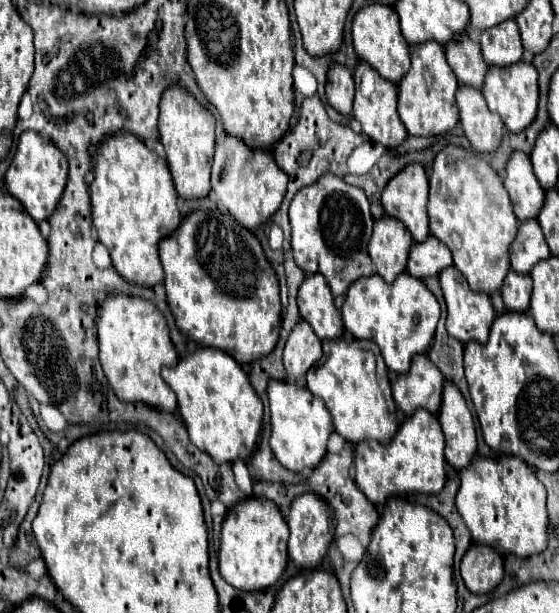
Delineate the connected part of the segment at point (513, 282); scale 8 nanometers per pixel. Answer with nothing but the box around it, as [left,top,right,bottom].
[502,270,532,312]

